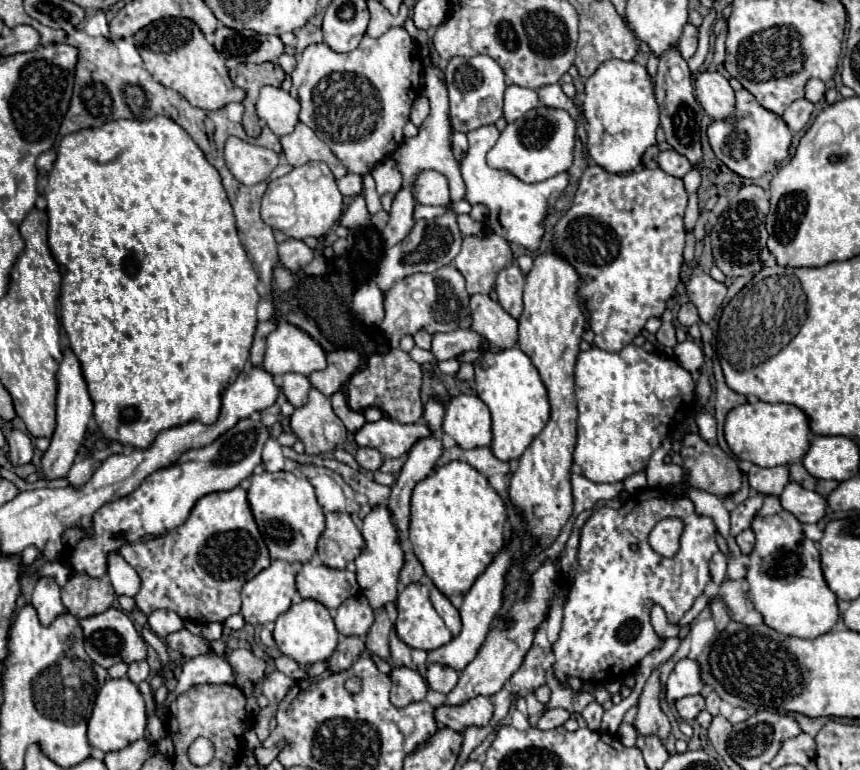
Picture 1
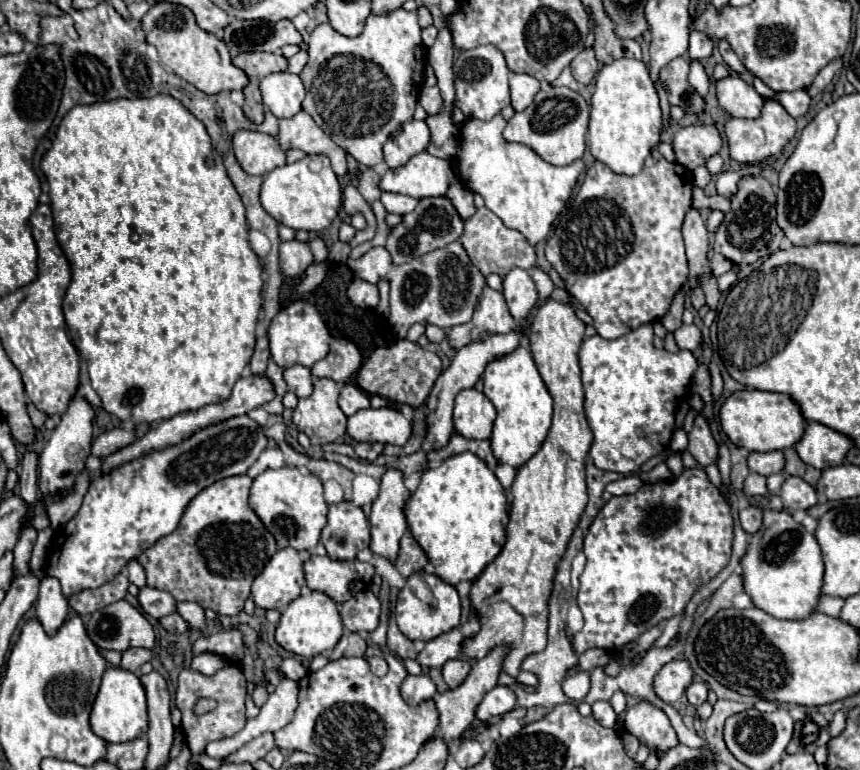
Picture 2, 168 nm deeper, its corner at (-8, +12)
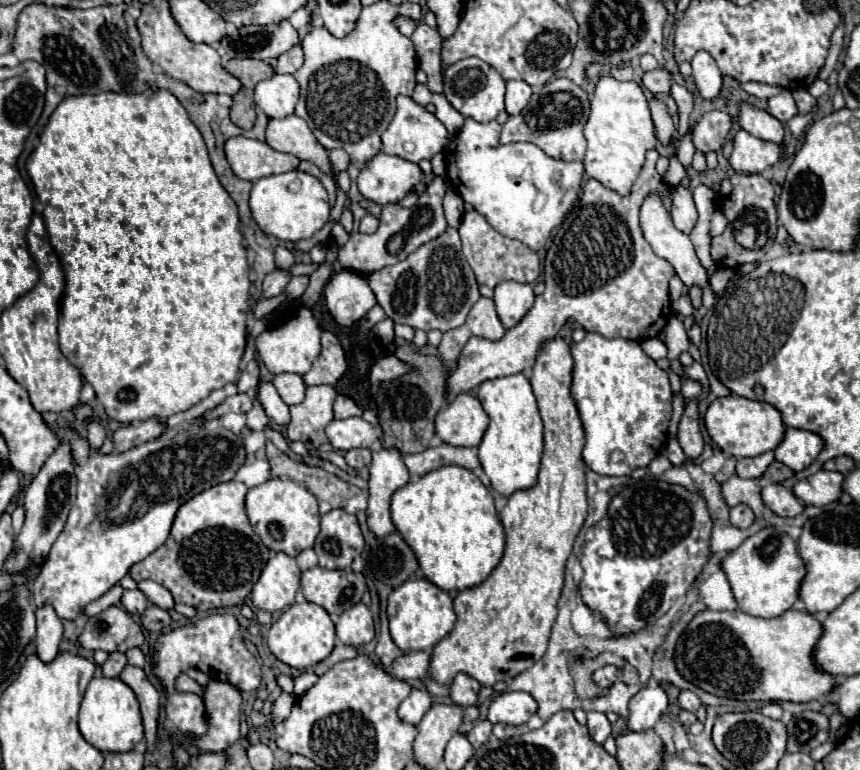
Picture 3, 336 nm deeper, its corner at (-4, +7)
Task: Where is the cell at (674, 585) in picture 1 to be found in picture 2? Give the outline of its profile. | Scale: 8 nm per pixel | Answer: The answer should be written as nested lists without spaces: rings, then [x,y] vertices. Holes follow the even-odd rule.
[[[702,466],[684,468],[684,472],[674,480],[642,484],[634,494],[614,496],[608,500],[584,538],[586,566],[580,574],[578,590],[578,608],[584,614],[584,628],[574,634],[578,652],[582,654],[588,648],[620,648],[636,640],[660,620],[680,614],[692,594],[728,564],[734,538],[732,526],[730,506],[720,490],[708,480]]]

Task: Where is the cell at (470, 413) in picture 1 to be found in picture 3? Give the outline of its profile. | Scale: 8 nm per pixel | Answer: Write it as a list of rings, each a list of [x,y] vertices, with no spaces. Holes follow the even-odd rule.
[[[460,393],[448,407],[438,411],[436,435],[448,445],[476,447],[488,429],[488,421],[480,401],[470,393]]]

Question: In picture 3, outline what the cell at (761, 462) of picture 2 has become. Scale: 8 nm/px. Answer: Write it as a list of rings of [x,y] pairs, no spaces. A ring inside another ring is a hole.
[[[774,451],[762,453],[758,457],[746,457],[746,459],[738,459],[736,463],[736,473],[740,477],[746,479],[758,479],[762,477],[762,473],[768,469],[768,465],[774,461]]]

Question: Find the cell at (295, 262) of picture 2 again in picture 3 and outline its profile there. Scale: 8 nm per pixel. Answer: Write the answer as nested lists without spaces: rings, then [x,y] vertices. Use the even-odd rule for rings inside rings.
[[[276,267],[272,273],[268,273],[264,279],[264,297],[280,295],[288,285],[290,277],[292,277],[290,269],[282,269],[282,267]]]

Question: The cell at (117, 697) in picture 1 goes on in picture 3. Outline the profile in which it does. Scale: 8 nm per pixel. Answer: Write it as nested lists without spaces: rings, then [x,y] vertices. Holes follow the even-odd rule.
[[[94,677],[88,683],[86,695],[80,705],[78,727],[80,727],[80,733],[84,735],[84,739],[102,753],[130,751],[130,749],[134,749],[136,743],[140,743],[144,739],[138,699],[136,699],[134,691],[120,679]]]

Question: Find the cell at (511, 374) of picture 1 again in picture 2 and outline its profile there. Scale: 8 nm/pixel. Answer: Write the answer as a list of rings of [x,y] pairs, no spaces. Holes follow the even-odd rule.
[[[524,346],[510,356],[502,356],[502,360],[492,360],[486,366],[482,380],[484,394],[498,410],[498,416],[494,420],[494,432],[490,438],[492,454],[500,464],[508,464],[518,470],[540,450],[548,434],[552,420],[552,398],[536,370],[530,350]]]

